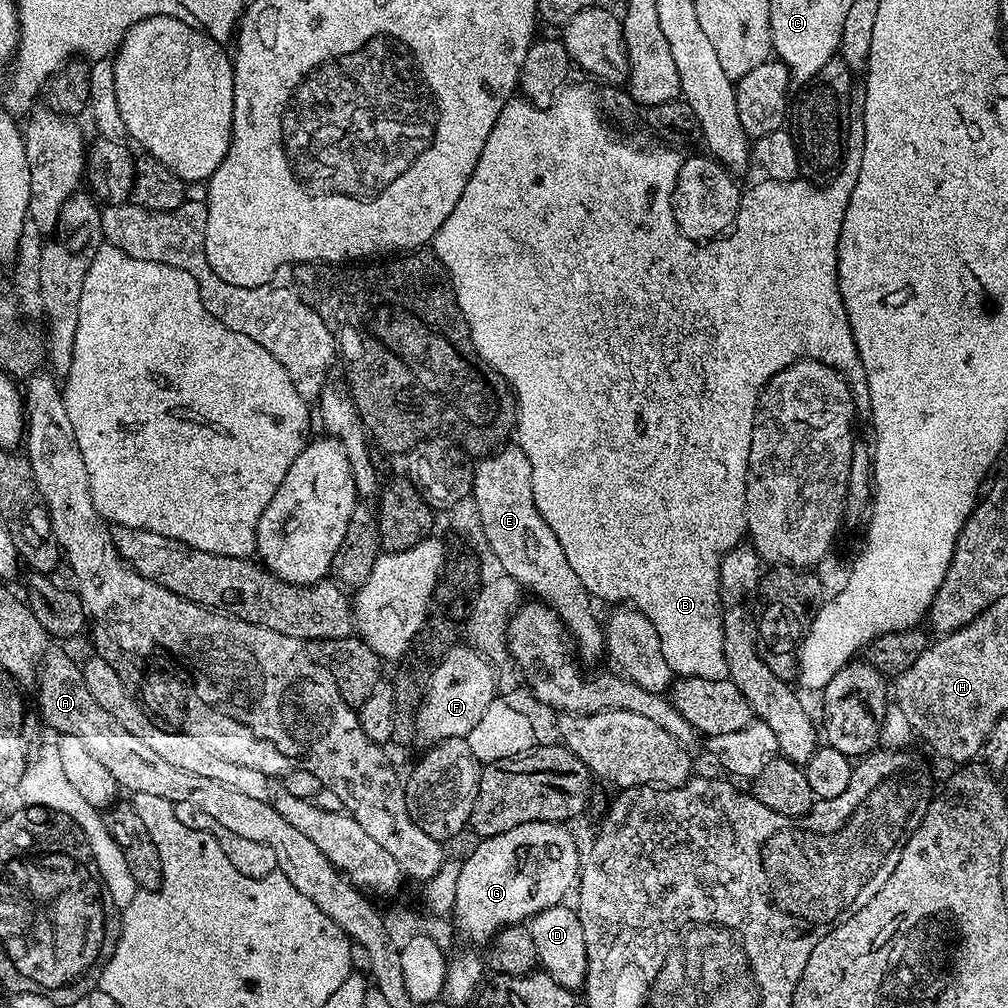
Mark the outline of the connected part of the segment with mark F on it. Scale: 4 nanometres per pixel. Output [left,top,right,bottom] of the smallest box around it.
[415,646,498,745]

